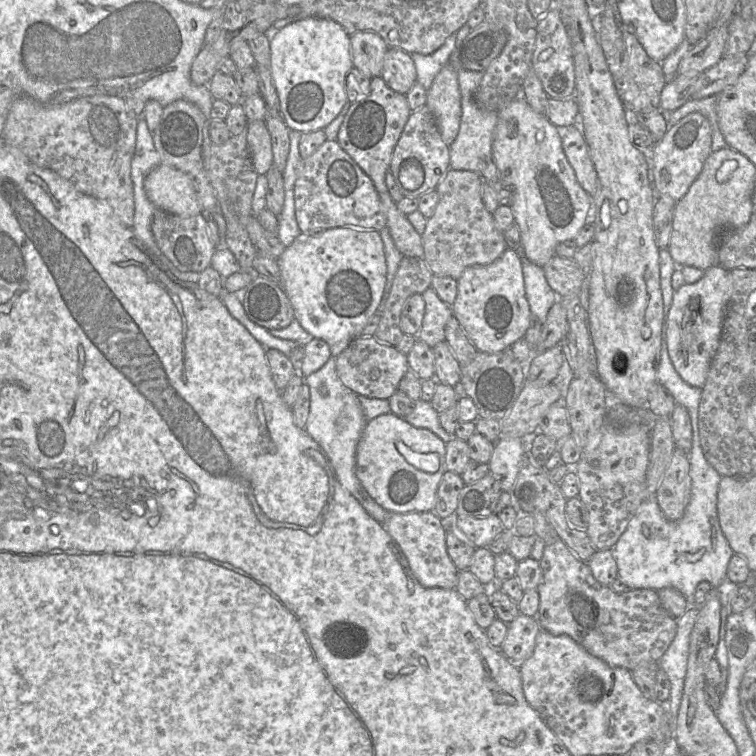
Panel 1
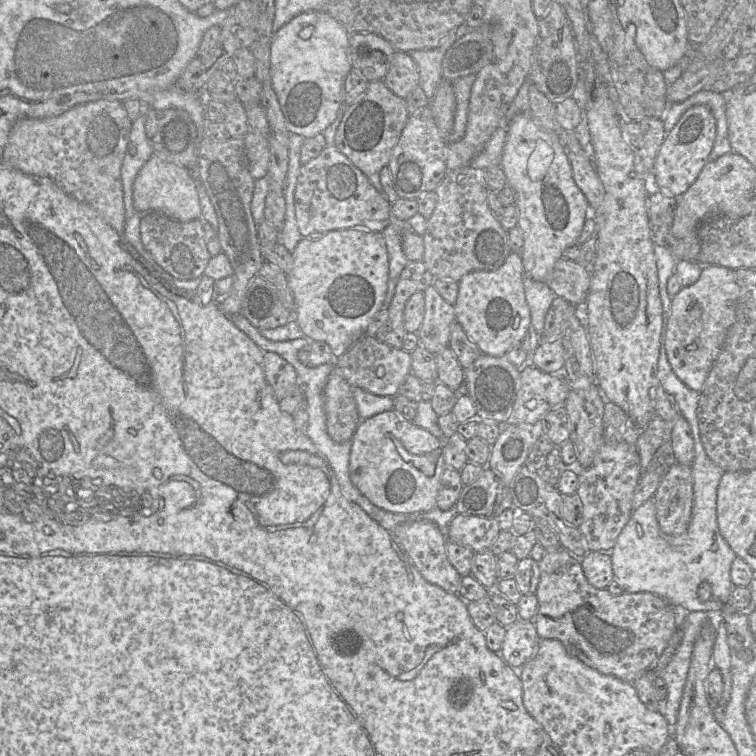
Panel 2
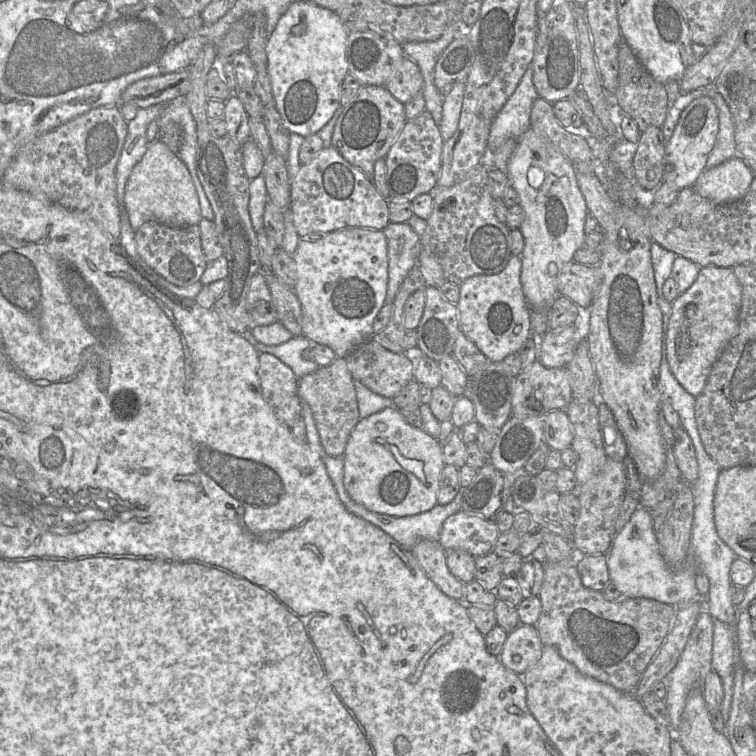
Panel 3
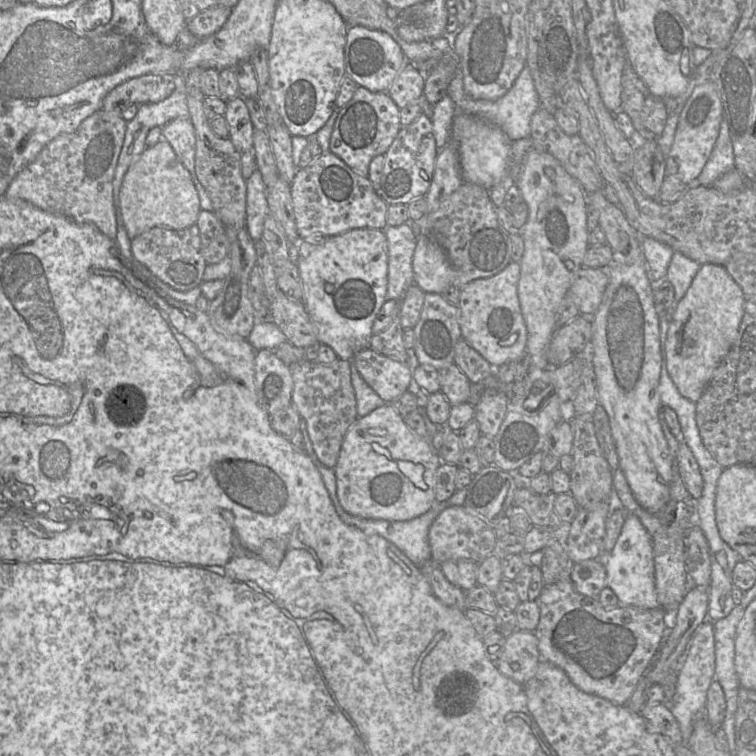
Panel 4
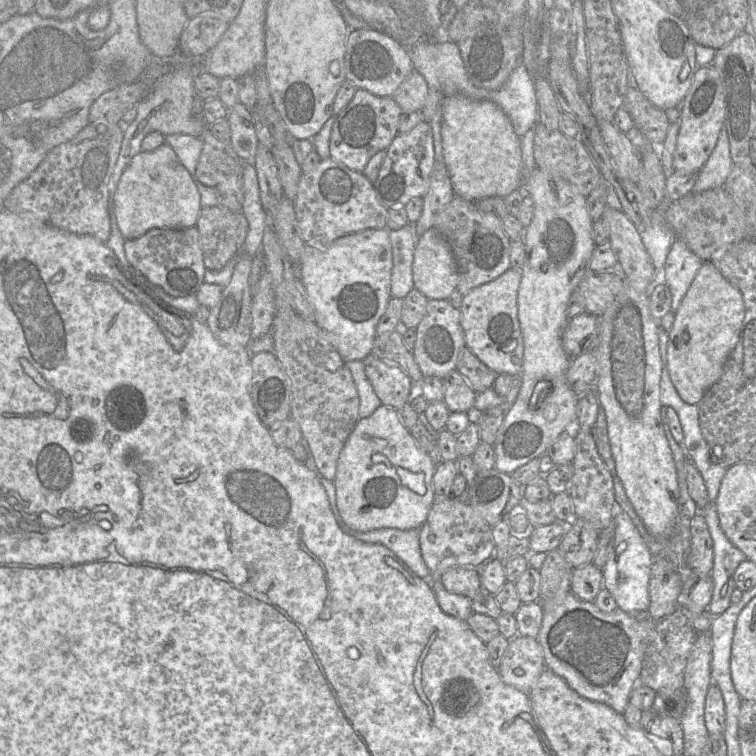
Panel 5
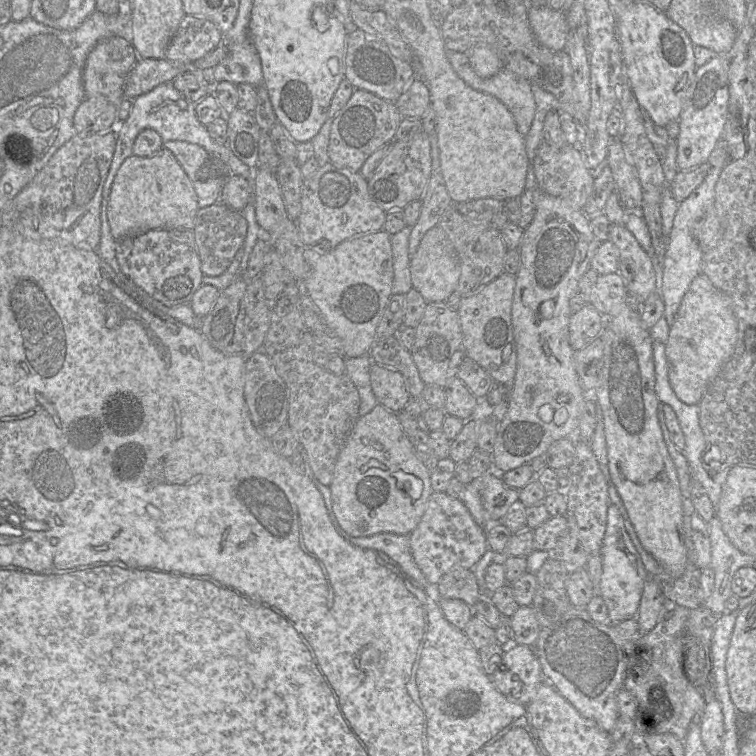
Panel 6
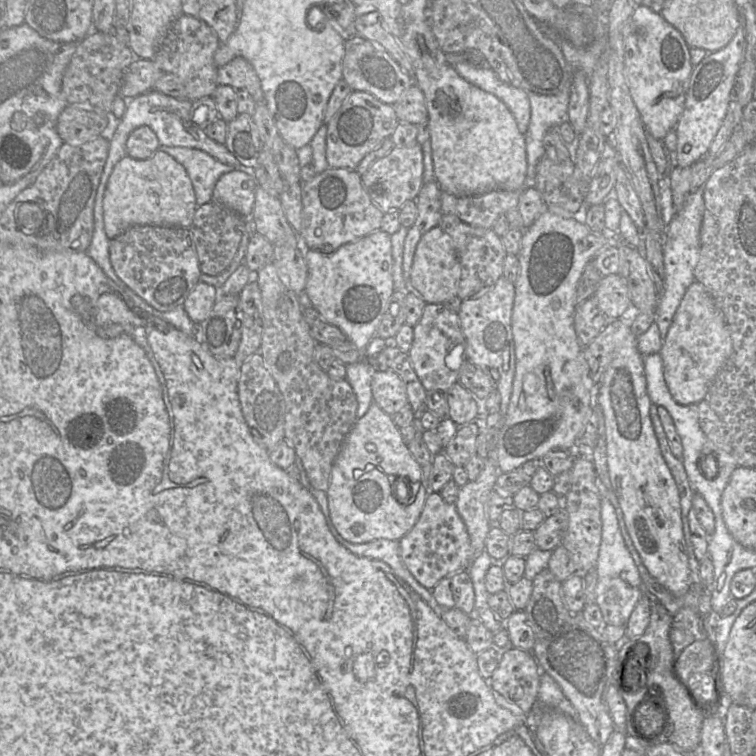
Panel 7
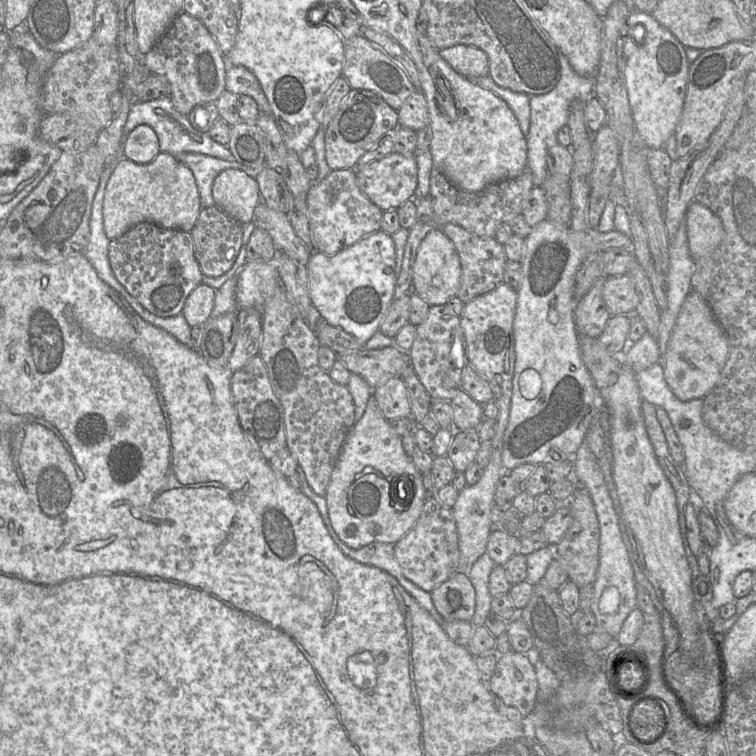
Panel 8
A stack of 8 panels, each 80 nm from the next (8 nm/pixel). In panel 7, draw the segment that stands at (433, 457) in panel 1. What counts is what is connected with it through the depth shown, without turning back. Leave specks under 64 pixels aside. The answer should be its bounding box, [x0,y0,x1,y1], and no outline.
[326,401,431,544]

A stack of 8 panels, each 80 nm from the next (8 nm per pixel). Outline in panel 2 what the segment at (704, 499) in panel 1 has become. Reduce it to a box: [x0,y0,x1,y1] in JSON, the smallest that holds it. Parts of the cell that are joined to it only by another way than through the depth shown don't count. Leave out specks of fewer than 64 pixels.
[610,244,739,614]

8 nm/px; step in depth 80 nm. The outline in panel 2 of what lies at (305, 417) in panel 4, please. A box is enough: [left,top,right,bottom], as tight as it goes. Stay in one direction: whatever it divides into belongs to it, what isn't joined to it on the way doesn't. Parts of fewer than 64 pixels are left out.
[323,368,361,443]

